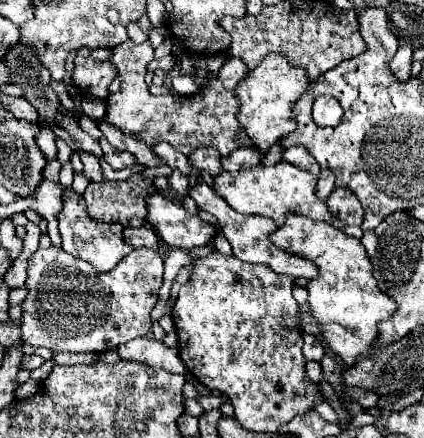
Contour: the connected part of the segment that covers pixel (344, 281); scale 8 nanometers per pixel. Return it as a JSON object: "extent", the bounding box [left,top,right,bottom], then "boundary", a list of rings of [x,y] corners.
{"extent":[272,215,398,365],"boundary":[[[288,215],[286,223],[274,231],[272,241],[276,247],[304,255],[318,265],[320,275],[318,279],[312,279],[306,289],[312,315],[318,319],[328,347],[346,365],[354,365],[360,355],[372,355],[372,343],[378,333],[376,323],[392,317],[398,311],[398,303],[380,291],[378,281],[372,275],[370,257],[362,249],[360,239],[348,237],[330,223]]]}

